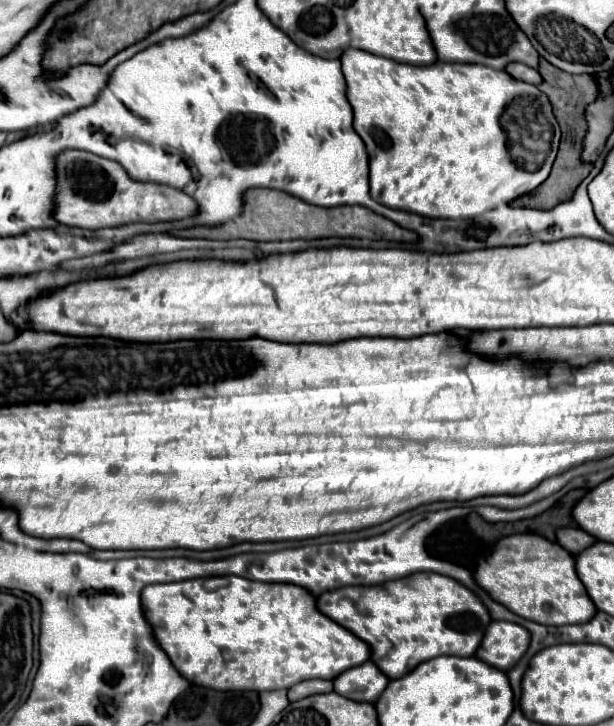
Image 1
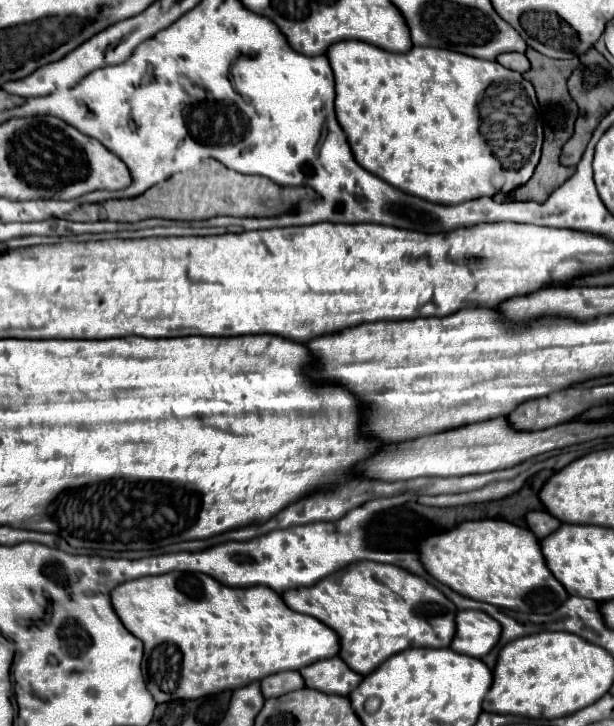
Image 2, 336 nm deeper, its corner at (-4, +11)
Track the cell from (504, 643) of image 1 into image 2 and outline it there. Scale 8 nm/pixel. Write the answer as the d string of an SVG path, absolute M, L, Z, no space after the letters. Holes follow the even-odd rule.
M460 610L456 614L456 636L450 644L452 650L484 658L500 640L502 626L498 620L482 610Z

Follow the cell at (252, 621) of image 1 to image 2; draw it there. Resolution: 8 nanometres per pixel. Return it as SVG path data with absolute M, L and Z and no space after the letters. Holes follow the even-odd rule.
M168 572L168 574L160 574L160 576L144 576L144 578L136 578L130 582L124 582L120 586L116 586L112 590L112 606L118 614L118 618L122 620L122 624L144 642L144 660L142 660L142 672L146 676L146 684L148 690L152 692L152 696L156 698L156 702L168 702L168 700L194 700L194 698L202 698L202 696L212 696L224 690L236 690L242 688L250 682L262 680L270 674L282 672L282 670L302 670L304 666L310 666L318 660L324 658L332 658L338 654L338 636L332 628L326 628L326 624L320 624L320 620L314 620L312 616L306 614L298 614L294 610L290 610L286 606L286 602L282 600L282 596L270 588L264 586L252 586L252 588L230 588L220 584L218 580L206 576L206 574L188 574L188 572Z

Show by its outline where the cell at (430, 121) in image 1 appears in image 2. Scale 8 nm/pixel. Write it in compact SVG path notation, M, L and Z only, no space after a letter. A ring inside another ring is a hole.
M362 40L336 42L328 48L326 56L336 78L336 116L348 136L354 158L362 168L382 178L384 182L428 202L460 204L482 196L494 196L496 192L508 194L532 178L536 164L526 164L518 172L502 168L500 160L494 158L490 146L480 134L480 114L478 114L478 102L482 100L484 90L492 82L502 80L522 82L524 88L528 88L530 102L538 108L534 86L528 80L524 80L522 74L504 68L496 60L490 62L482 58L472 58L452 50L414 46L404 54L394 54L378 46L370 46L368 42ZM496 174L504 178L500 190L492 186L492 178Z

